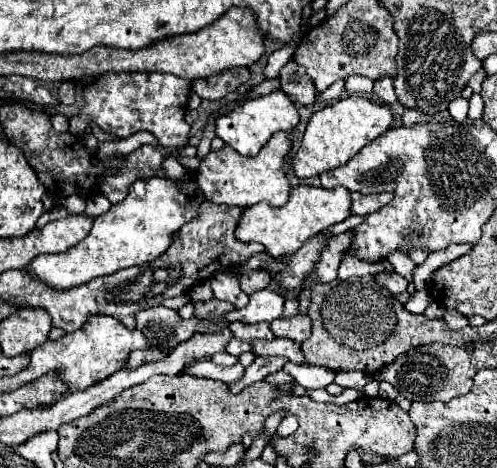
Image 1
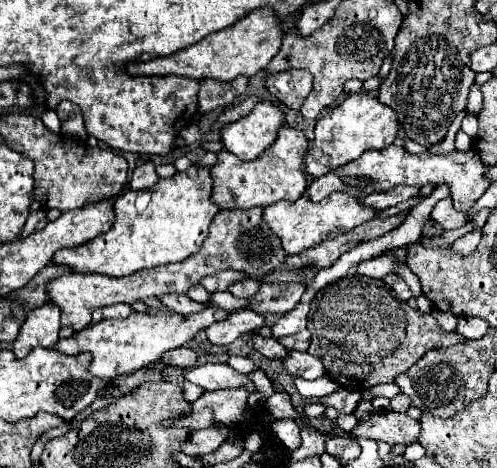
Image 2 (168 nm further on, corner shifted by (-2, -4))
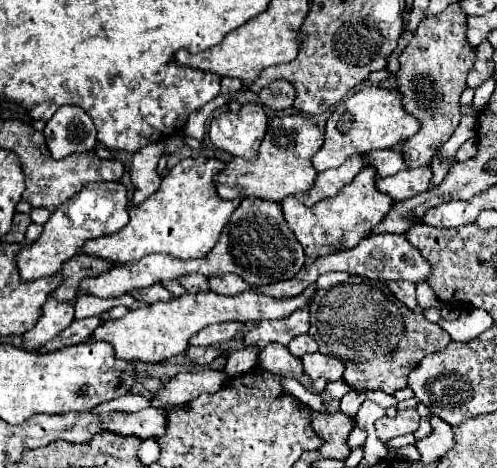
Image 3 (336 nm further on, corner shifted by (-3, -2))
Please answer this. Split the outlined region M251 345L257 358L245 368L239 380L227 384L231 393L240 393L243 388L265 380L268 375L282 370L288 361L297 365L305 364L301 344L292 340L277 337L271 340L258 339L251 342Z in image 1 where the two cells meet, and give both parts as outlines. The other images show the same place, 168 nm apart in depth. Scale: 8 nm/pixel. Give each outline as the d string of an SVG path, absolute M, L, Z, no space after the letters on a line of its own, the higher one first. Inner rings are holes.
M275 337L271 340L254 340L251 342L253 352L260 357L283 357L290 363L305 364L305 356L301 344L294 343L292 340L280 339Z
M257 356L252 364L245 368L239 380L227 384L228 389L231 393L240 393L243 388L250 387L251 384L265 380L268 375L282 370L286 363L288 359L283 357Z

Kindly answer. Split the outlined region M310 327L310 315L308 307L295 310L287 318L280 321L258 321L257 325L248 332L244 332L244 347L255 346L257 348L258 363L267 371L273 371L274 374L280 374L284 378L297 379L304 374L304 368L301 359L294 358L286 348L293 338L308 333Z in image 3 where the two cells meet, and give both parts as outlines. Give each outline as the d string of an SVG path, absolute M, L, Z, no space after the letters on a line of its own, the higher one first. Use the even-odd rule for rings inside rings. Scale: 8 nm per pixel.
M305 307L295 310L289 317L280 321L258 321L252 330L244 332L242 339L244 347L255 346L260 353L273 342L287 347L293 338L307 334L309 327L310 315L308 307Z
M276 342L269 343L258 355L258 363L267 371L280 374L284 378L297 379L304 374L301 359L294 358L289 349Z

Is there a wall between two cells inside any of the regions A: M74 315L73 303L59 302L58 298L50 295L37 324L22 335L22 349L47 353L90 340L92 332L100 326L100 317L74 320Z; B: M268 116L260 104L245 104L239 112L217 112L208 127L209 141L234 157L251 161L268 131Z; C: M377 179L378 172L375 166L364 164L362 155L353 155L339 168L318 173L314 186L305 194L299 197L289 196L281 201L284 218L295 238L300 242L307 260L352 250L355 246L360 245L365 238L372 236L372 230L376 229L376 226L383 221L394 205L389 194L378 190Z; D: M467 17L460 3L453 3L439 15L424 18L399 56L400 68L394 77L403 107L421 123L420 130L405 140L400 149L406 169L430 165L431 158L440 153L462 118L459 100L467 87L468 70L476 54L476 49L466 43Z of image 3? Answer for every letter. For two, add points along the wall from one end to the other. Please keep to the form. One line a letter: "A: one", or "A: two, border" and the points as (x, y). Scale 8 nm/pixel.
A: two, border (74, 321), (54, 337), (35, 350)
B: one
C: two, border (366, 166), (331, 197), (325, 197), (313, 205), (306, 205), (299, 197)
D: one

